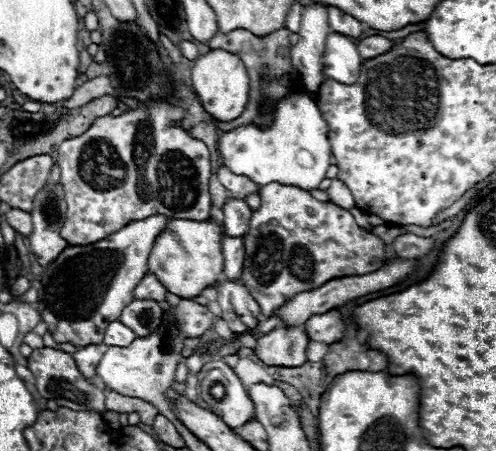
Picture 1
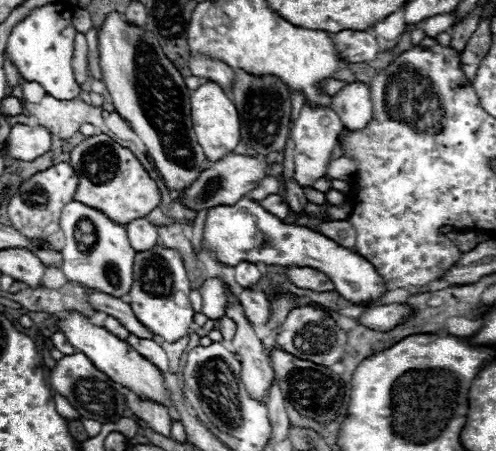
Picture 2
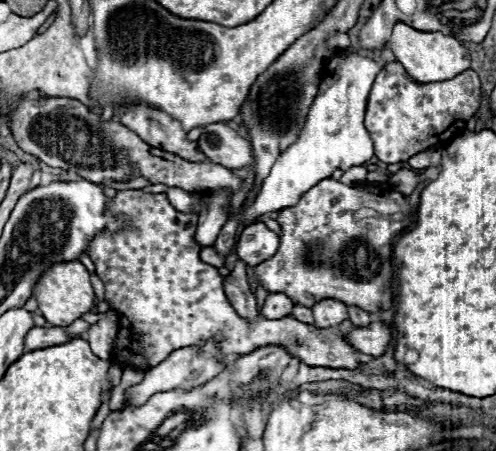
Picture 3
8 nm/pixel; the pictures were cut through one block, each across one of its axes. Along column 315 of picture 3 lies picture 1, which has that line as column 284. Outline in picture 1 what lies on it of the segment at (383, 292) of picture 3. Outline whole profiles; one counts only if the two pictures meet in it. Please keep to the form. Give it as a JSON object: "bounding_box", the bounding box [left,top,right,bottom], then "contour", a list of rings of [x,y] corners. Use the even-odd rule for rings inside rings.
{"bounding_box":[240,184,386,318],"contour":[[[266,184],[260,192],[260,200],[262,206],[256,212],[252,212],[250,232],[248,236],[244,236],[246,260],[244,260],[244,276],[240,276],[240,282],[260,304],[260,310],[266,318],[272,316],[282,304],[286,304],[298,292],[314,290],[332,278],[368,274],[382,266],[386,244],[376,234],[362,230],[354,222],[354,216],[348,210],[332,202],[318,202],[308,192],[282,184]]]}

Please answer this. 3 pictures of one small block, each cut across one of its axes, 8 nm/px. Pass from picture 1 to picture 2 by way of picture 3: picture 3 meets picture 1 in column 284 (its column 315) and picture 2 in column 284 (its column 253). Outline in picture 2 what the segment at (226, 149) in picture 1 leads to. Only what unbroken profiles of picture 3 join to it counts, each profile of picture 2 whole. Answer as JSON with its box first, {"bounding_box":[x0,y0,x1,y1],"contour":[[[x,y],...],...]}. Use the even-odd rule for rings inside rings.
{"bounding_box":[260,196,290,220],"contour":[[[268,196],[268,198],[260,200],[260,204],[262,204],[270,214],[274,214],[274,216],[280,218],[280,220],[286,220],[288,214],[290,214],[290,208],[288,208],[288,204],[282,200],[282,196]]]}

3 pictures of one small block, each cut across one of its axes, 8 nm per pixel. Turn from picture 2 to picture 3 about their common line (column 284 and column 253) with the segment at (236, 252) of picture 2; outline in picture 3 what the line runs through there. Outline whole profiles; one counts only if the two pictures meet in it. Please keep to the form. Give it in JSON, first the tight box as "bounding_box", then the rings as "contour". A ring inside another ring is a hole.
{"bounding_box":[236,222,278,266],"contour":[[[262,222],[246,226],[236,244],[240,260],[244,260],[248,266],[262,264],[264,260],[272,258],[276,250],[278,250],[278,234],[268,230]]]}

